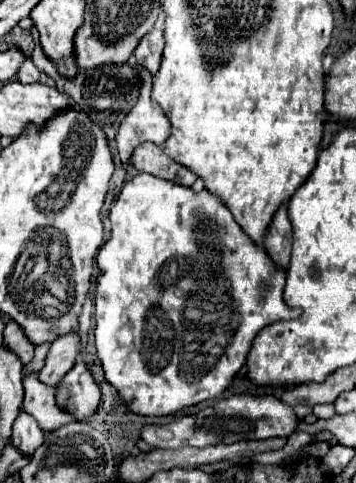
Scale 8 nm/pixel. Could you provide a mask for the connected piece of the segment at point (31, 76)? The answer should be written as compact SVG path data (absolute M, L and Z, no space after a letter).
M27 59L23 65L21 65L21 71L17 71L17 79L21 83L45 83L45 85L55 85L55 81L48 77L45 73L39 71L31 59Z

